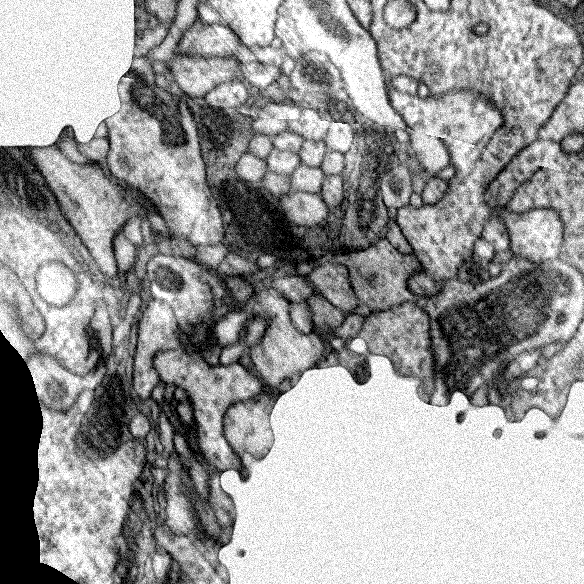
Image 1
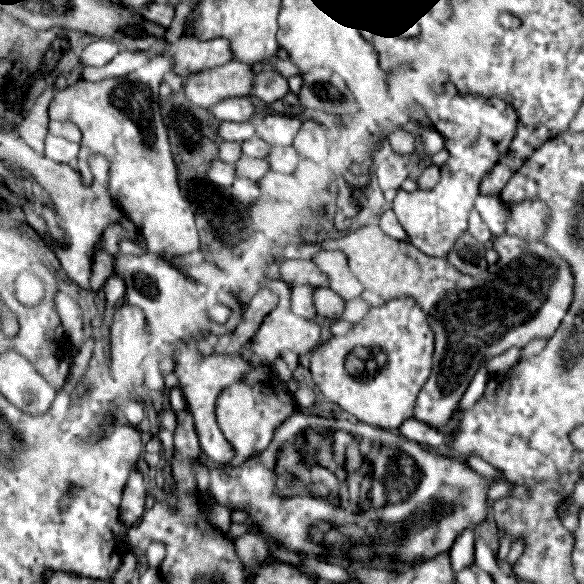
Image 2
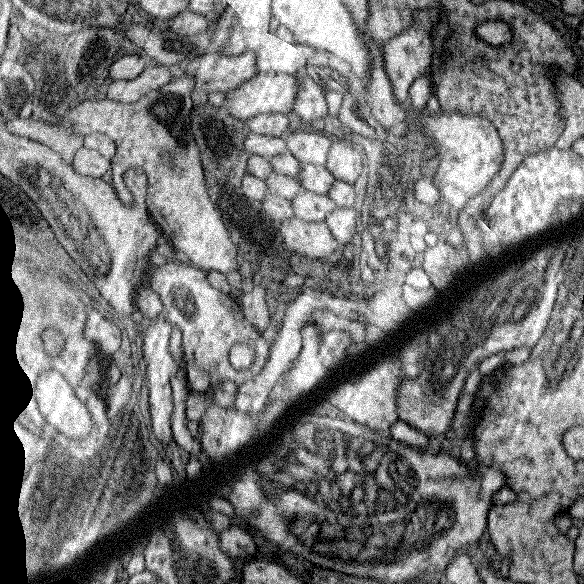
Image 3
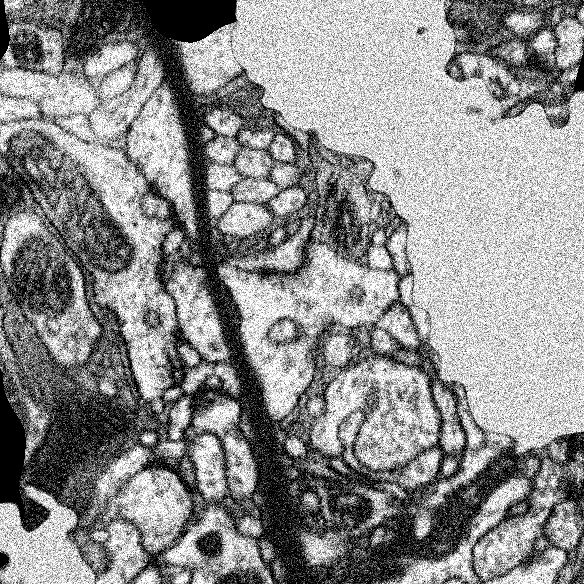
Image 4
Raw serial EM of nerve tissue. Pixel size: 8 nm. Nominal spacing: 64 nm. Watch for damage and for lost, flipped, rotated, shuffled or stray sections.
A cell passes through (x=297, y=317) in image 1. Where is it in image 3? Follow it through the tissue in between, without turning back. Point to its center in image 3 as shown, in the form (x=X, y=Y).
(x=333, y=346)

